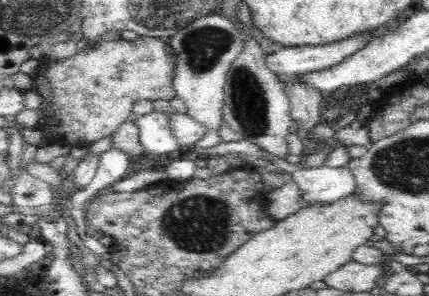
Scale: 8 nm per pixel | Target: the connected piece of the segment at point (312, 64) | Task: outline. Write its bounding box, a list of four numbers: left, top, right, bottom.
[264,26,389,78]

